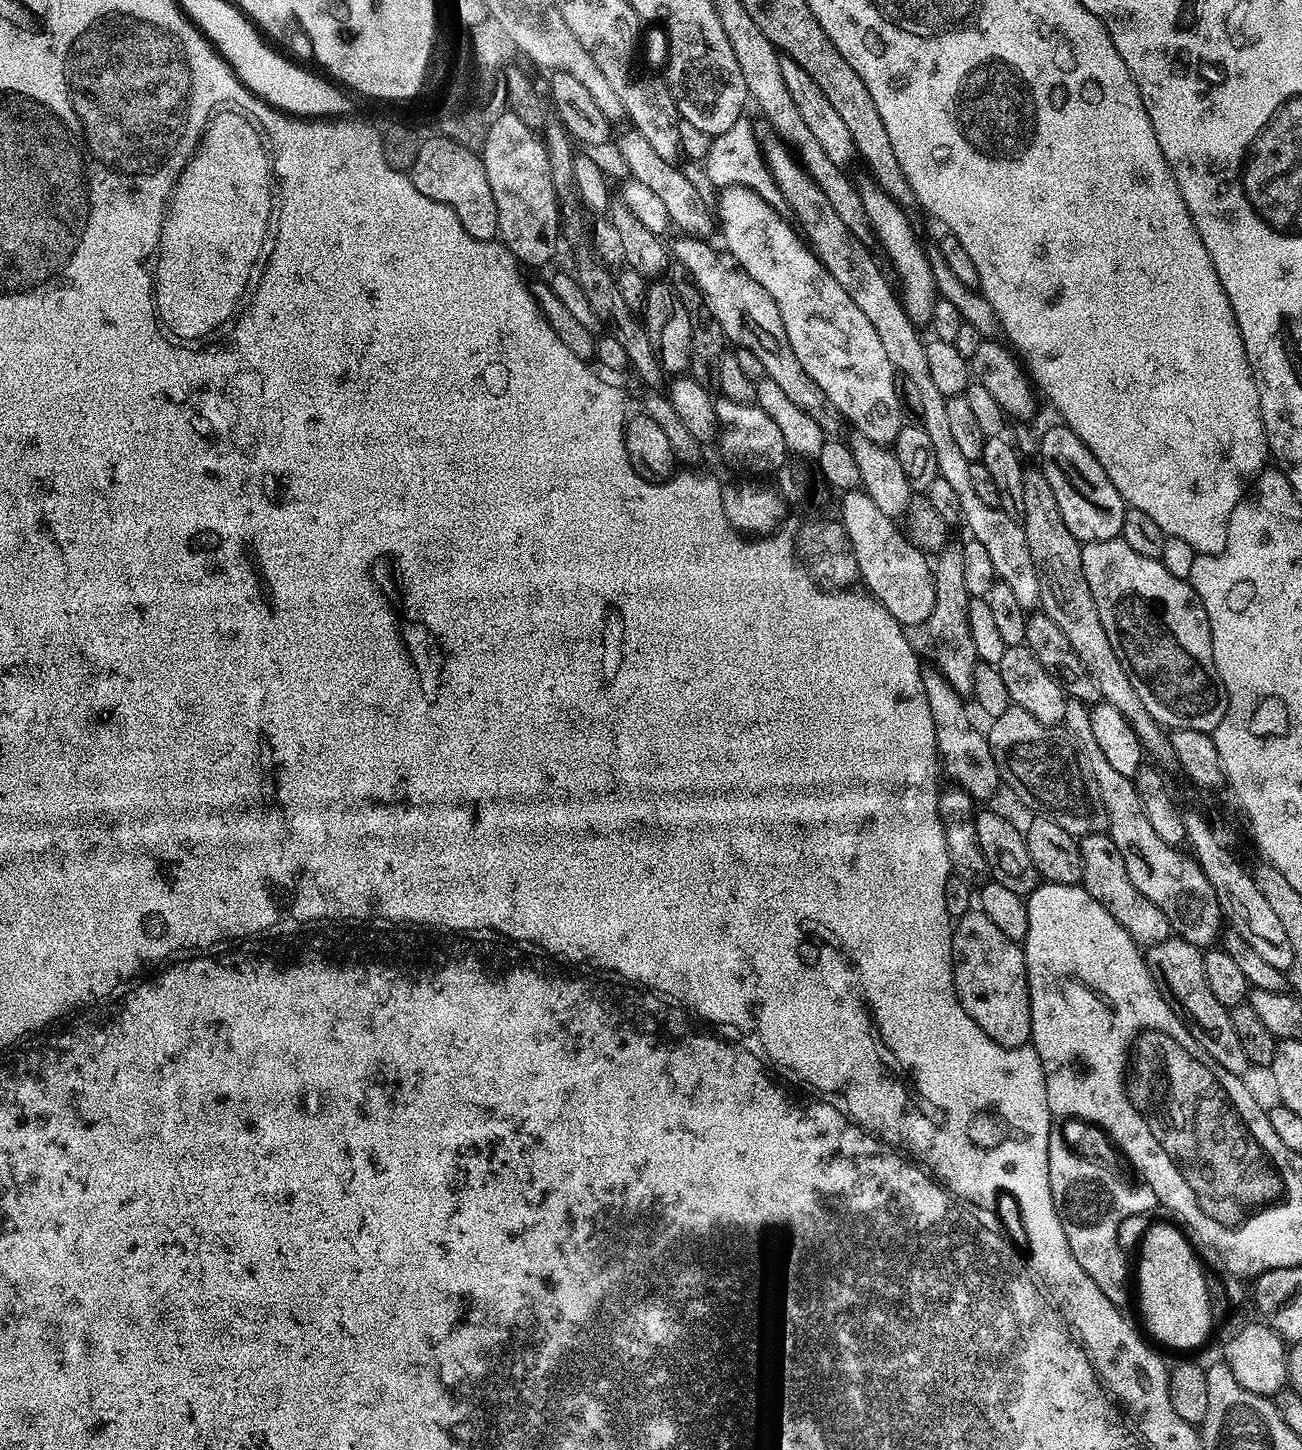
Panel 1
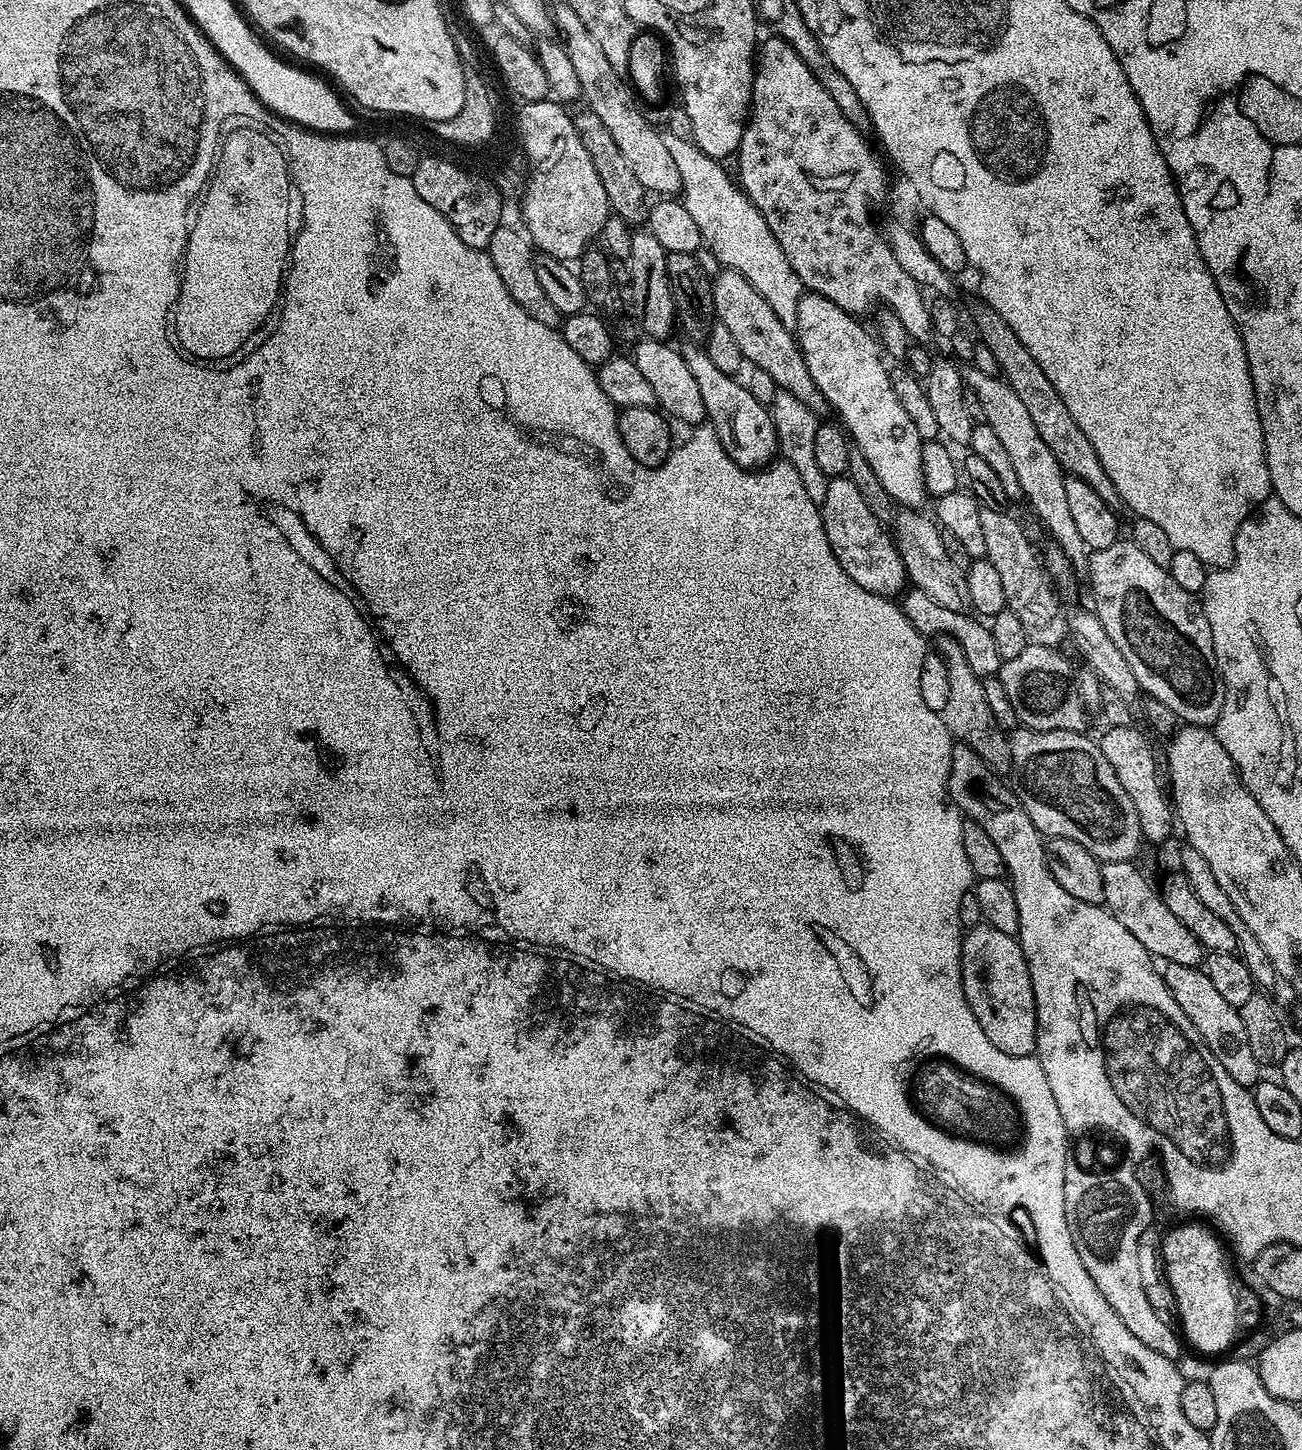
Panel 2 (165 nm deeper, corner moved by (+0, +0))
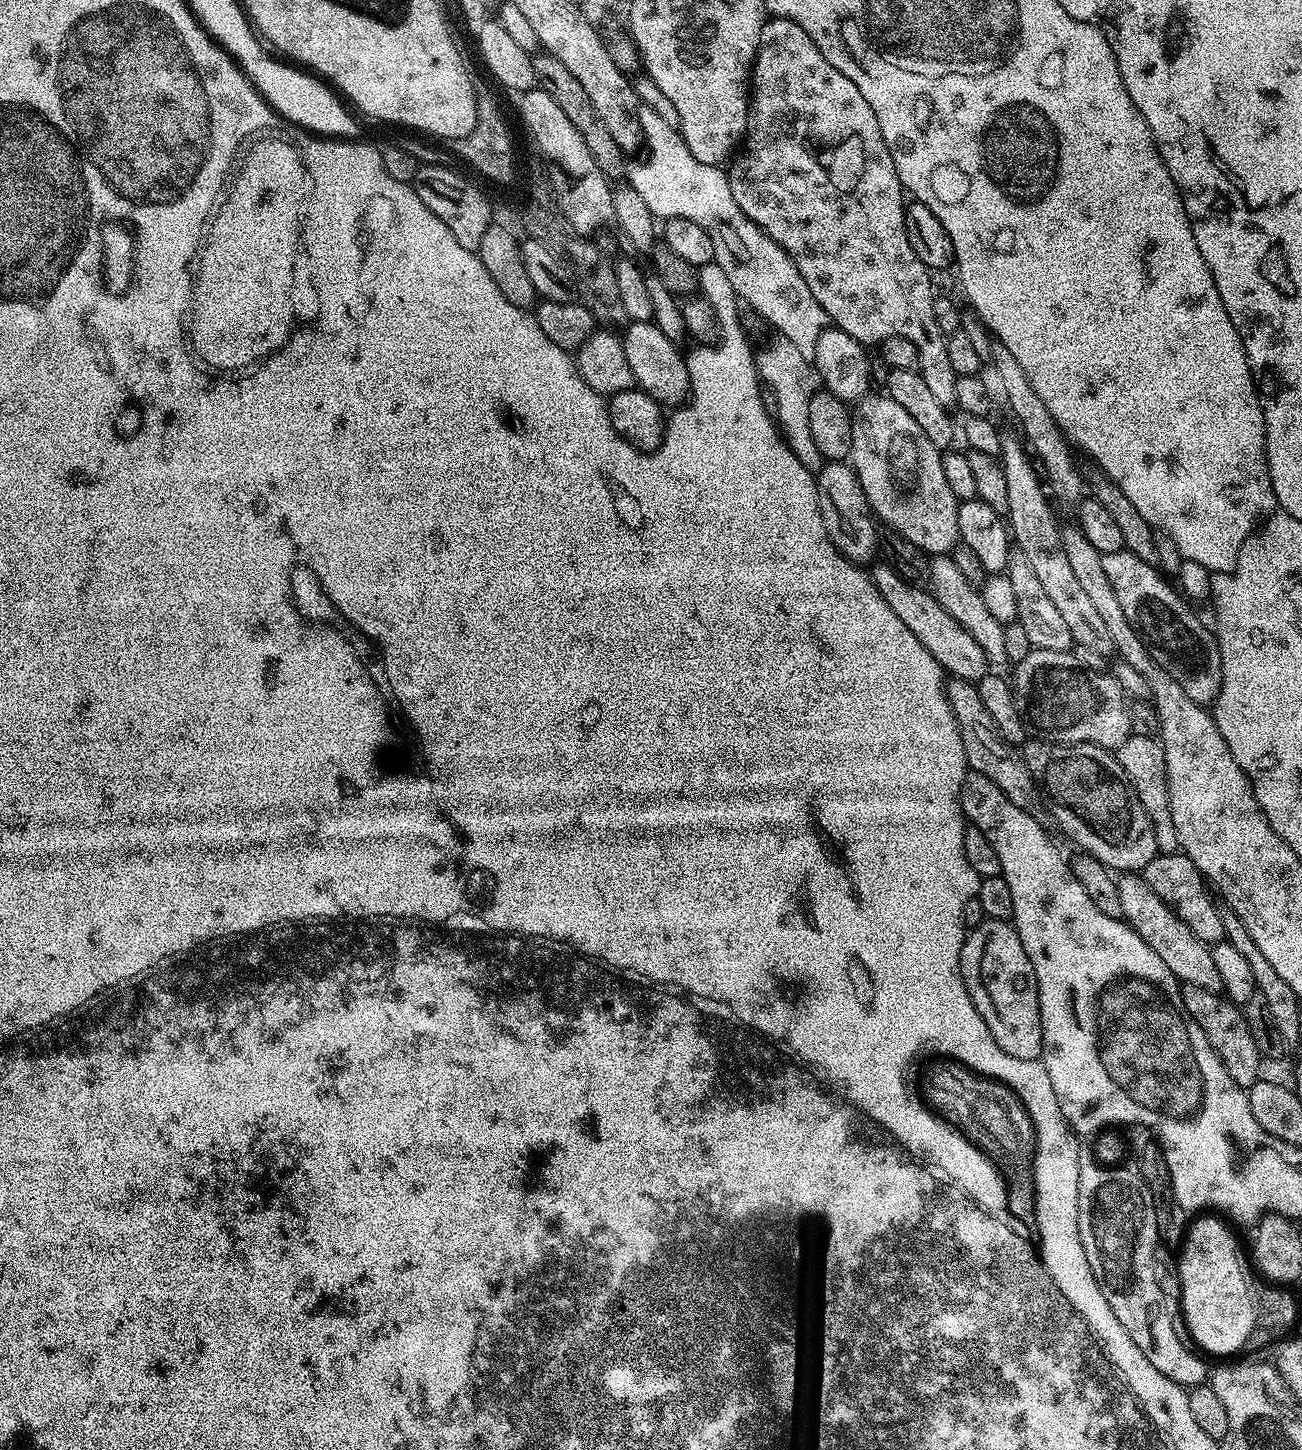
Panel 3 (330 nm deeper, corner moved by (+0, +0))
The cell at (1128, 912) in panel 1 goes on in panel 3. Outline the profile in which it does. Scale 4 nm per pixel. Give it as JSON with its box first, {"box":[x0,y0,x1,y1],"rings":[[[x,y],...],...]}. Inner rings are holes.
{"box":[1116,875,1223,993],"rings":[[[1121,875],[1116,885],[1122,901],[1124,923],[1134,929],[1138,938],[1142,938],[1142,942],[1146,942],[1146,946],[1150,946],[1150,950],[1154,950],[1154,954],[1166,962],[1166,966],[1170,966],[1176,979],[1190,986],[1202,986],[1202,990],[1223,993],[1222,977],[1214,967],[1211,947],[1203,944],[1194,930],[1190,930],[1190,926],[1186,926],[1186,922],[1182,922],[1182,918],[1178,918],[1178,914],[1174,914],[1174,910],[1170,910],[1170,906],[1166,906],[1158,894],[1154,894],[1154,890],[1150,890],[1143,875]]]}

